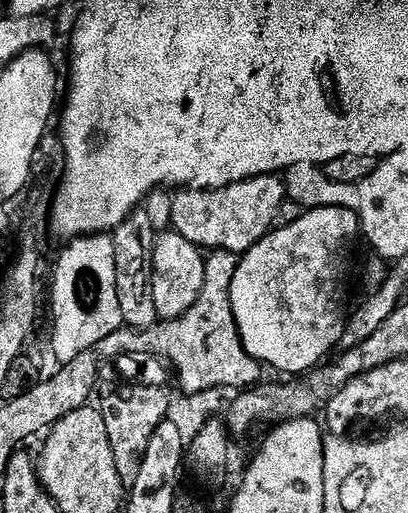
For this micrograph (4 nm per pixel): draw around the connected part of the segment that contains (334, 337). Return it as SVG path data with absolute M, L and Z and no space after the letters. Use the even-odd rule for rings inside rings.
M329 206L305 211L300 220L288 224L288 228L271 229L252 249L241 255L231 286L232 312L244 348L263 367L271 366L282 376L302 376L335 353L348 317L347 311L342 311L342 289L350 270L350 253L357 242L360 242L358 215Z

